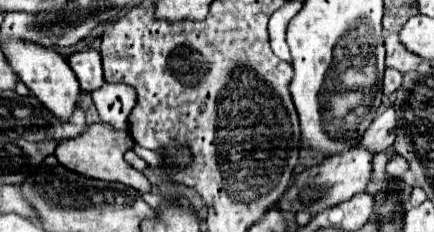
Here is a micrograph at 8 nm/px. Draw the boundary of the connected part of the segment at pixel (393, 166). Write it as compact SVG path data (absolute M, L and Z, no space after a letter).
M395 156L389 160L385 172L391 176L405 176L409 172L409 162L403 156Z

